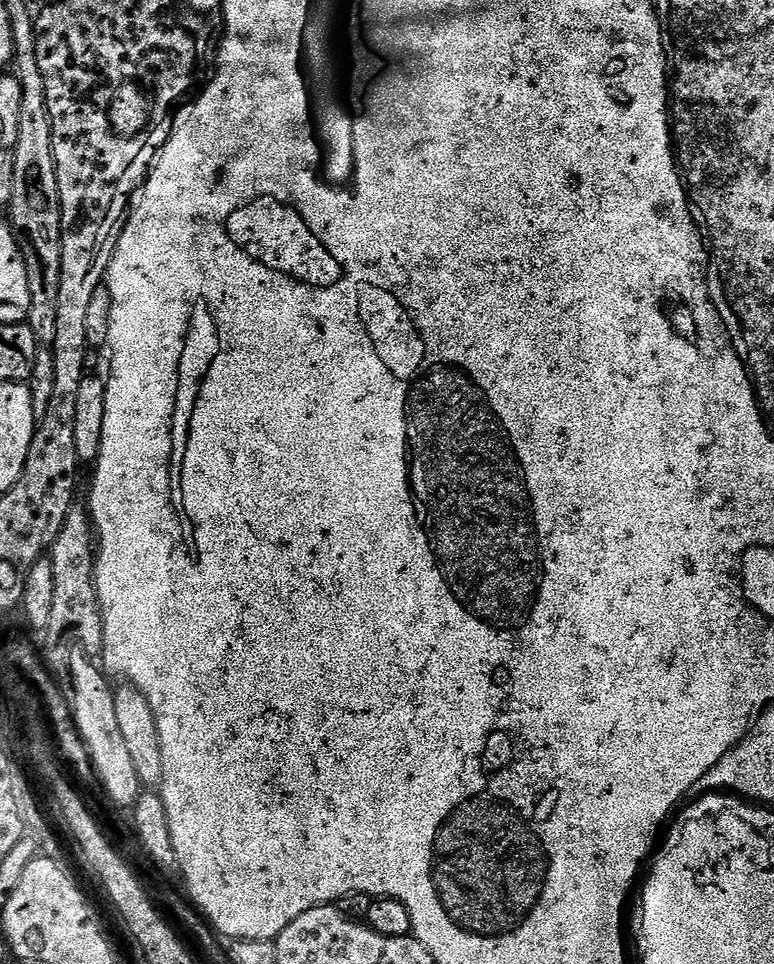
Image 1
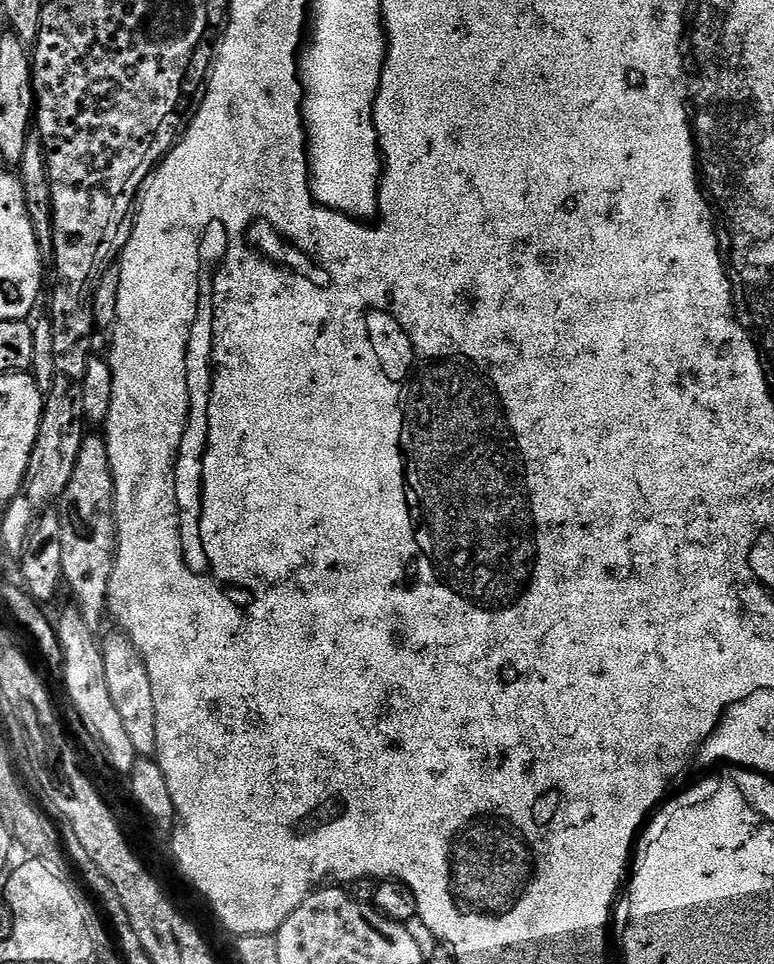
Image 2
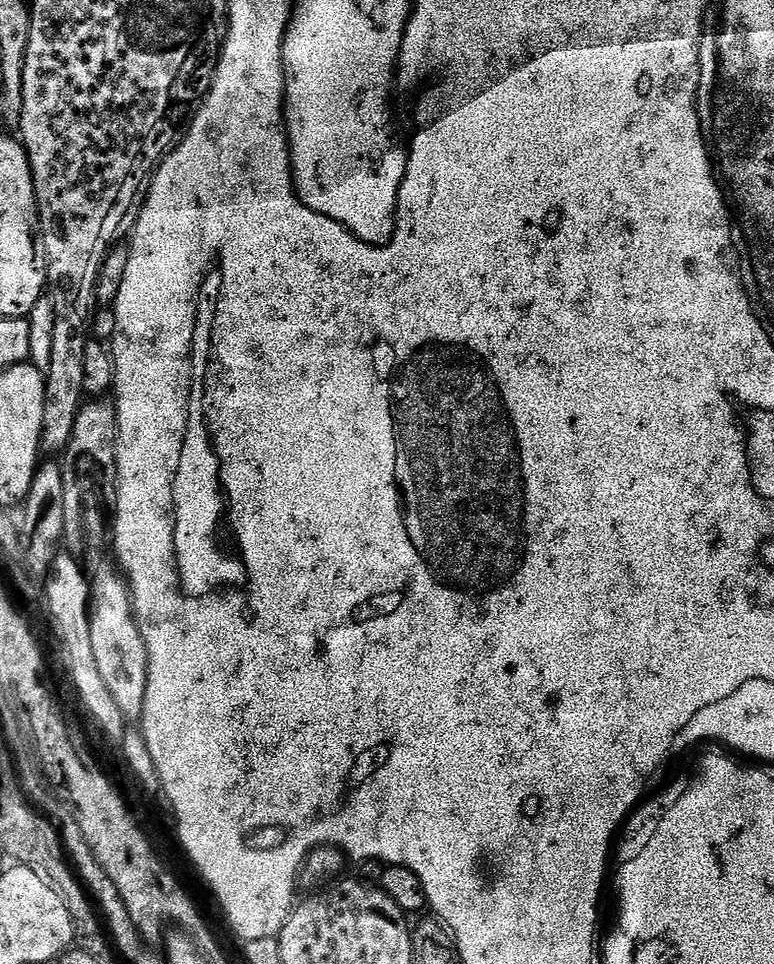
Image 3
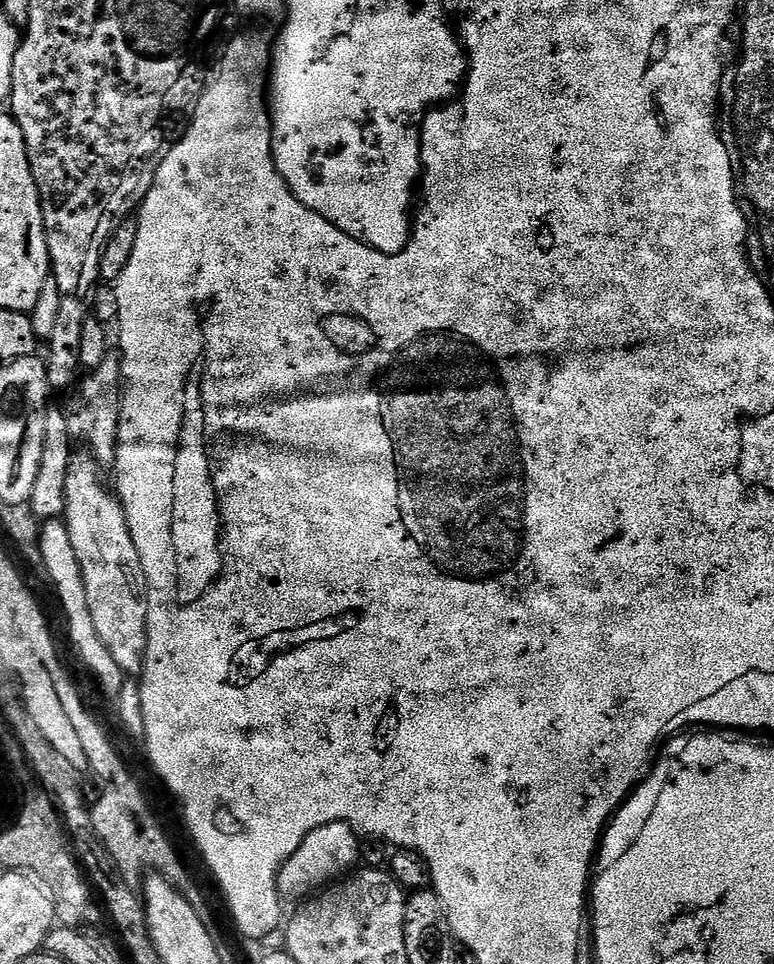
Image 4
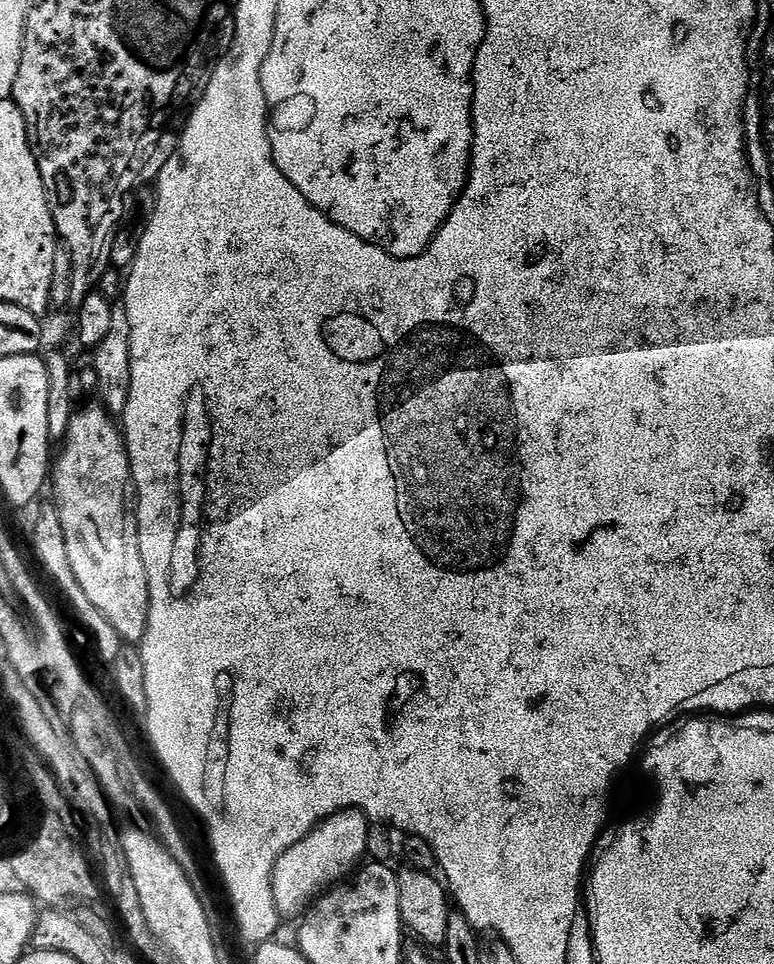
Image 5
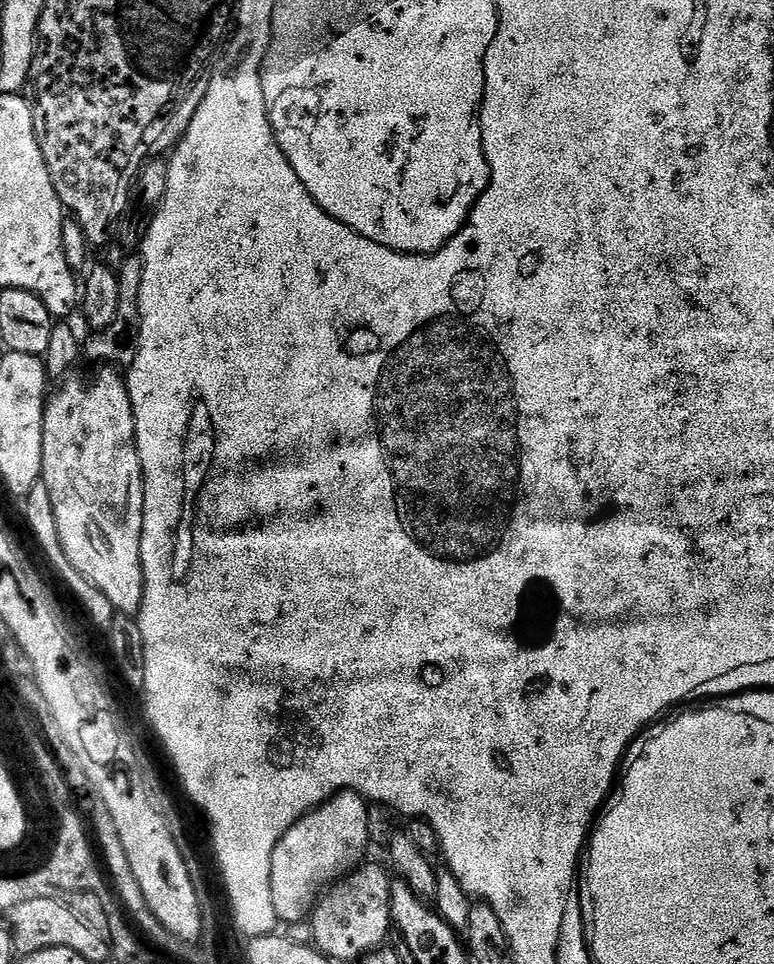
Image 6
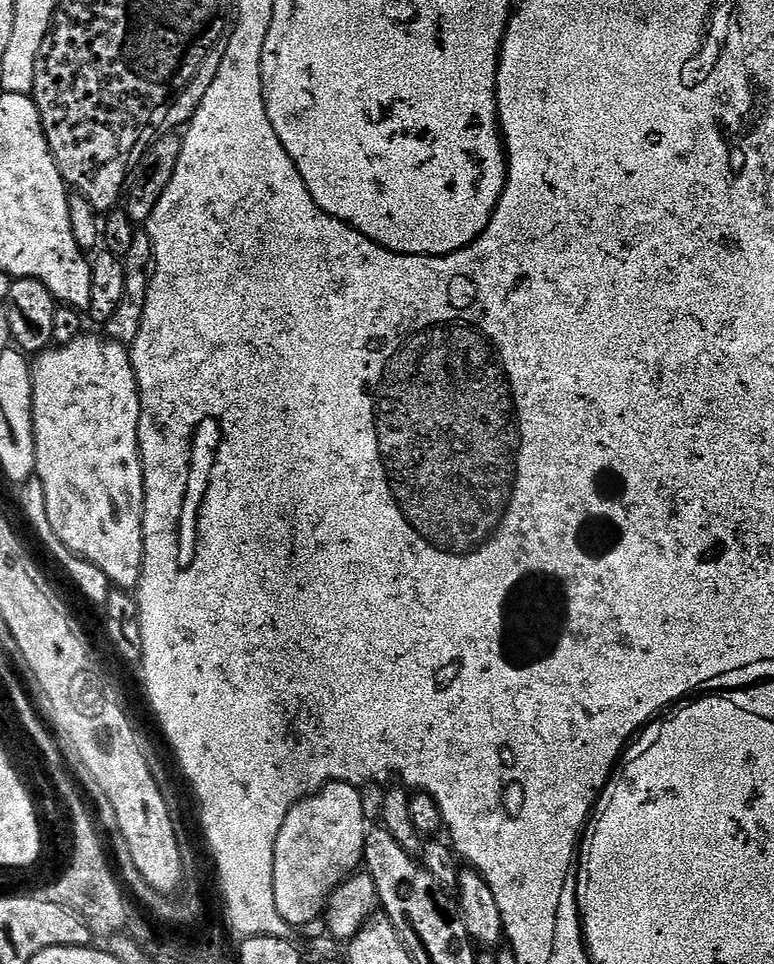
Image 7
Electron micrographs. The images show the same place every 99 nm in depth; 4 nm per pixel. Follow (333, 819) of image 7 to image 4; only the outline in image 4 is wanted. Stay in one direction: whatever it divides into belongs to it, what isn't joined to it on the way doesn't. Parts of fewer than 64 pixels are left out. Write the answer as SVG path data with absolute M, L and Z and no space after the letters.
M330 823L320 826L318 830L314 830L304 839L302 846L284 864L284 869L280 872L281 897L285 901L300 902L319 893L325 886L339 881L345 874L351 873L357 867L357 865L355 866L356 860L358 864L361 856L361 837L349 824Z

